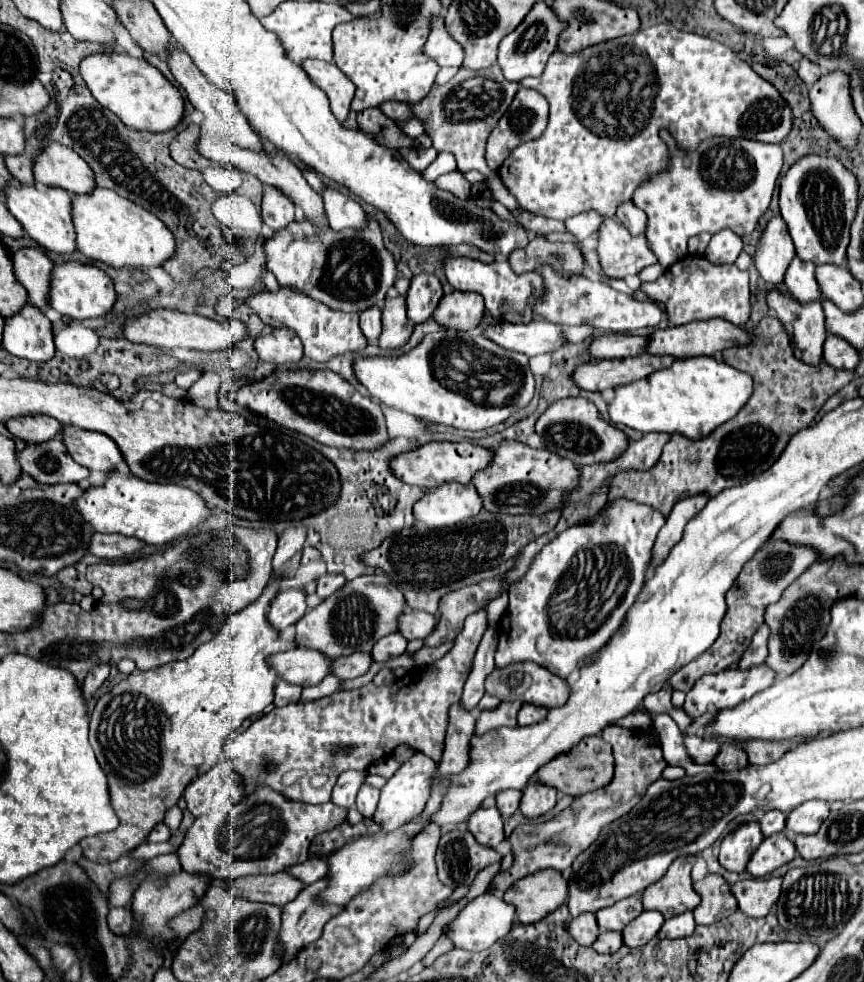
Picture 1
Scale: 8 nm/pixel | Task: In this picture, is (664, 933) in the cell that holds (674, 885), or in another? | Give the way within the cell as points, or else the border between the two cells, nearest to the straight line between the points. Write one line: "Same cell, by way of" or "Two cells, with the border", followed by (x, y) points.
Two cells, with the border (666, 920), (670, 919), (671, 917), (676, 917), (677, 915), (682, 915), (686, 912), (693, 912)

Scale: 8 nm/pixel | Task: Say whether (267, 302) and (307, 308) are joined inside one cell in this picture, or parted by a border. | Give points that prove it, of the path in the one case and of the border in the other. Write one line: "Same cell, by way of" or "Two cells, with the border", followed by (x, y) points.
Same cell, by way of (303, 321)

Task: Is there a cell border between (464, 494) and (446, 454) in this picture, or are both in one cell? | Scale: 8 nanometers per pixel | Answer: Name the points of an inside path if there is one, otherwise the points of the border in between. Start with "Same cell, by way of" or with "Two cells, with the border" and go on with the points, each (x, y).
Two cells, with the border (426, 492), (434, 491), (437, 487), (443, 486), (445, 483), (457, 482), (466, 485), (471, 482)

